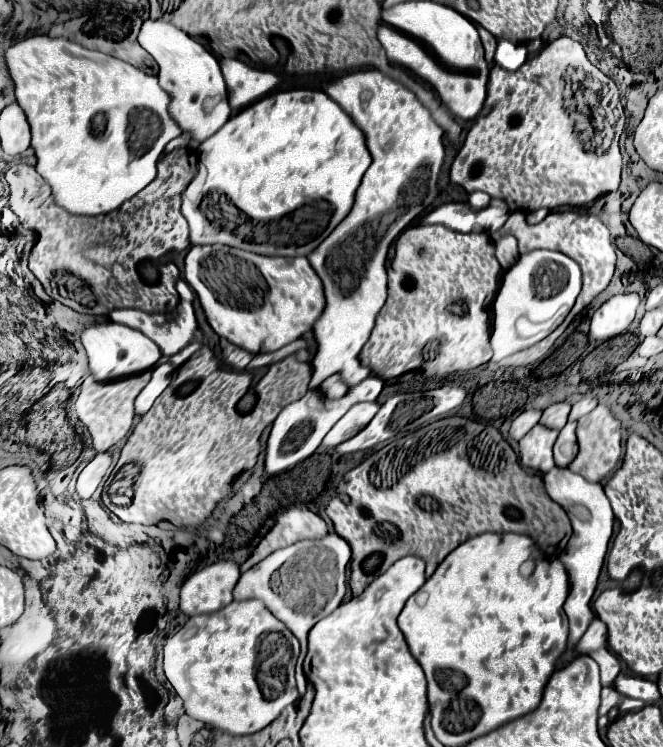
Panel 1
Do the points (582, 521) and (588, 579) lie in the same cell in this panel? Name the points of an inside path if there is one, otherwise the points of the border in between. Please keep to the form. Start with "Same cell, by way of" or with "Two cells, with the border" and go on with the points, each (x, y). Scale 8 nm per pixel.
Same cell, by way of (595, 550)

